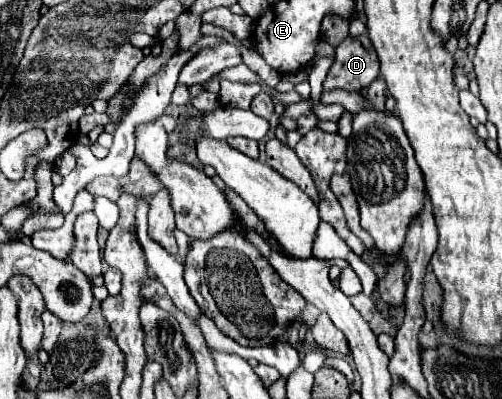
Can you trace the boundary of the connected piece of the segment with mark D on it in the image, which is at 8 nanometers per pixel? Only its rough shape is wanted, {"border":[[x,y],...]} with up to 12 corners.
{"border":[[367,35],[335,49],[323,91],[361,91],[379,77]]}

